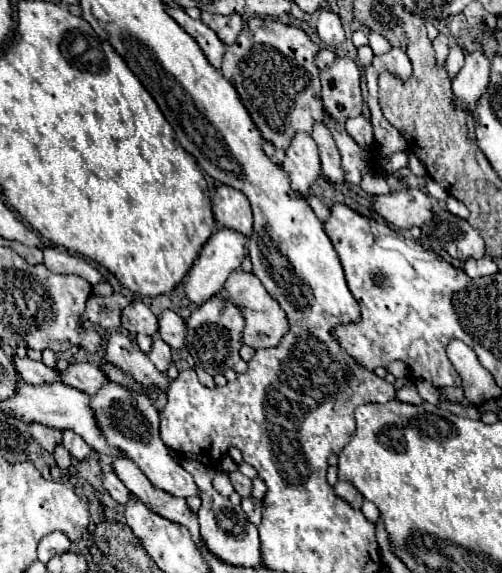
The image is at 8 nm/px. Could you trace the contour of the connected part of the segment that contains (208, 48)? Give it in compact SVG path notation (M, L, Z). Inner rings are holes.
M166 6L166 12L198 42L198 46L202 48L206 60L220 70L222 58L224 58L224 42L220 42L220 38L202 22L202 20L192 20L182 8L178 6Z

